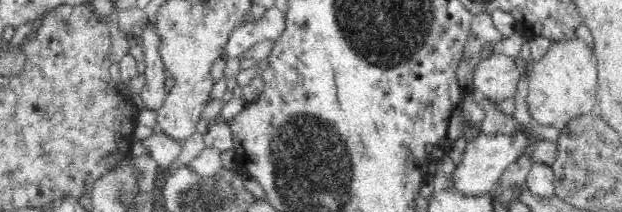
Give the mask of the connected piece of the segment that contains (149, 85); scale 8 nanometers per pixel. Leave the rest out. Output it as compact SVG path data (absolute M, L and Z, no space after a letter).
M151 20L143 21L139 29L141 35L140 44L146 62L146 84L142 87L139 95L144 103L144 109L150 113L158 113L166 101L169 89L166 88L166 69L162 63L160 54L157 53L159 39L155 37L151 29Z

